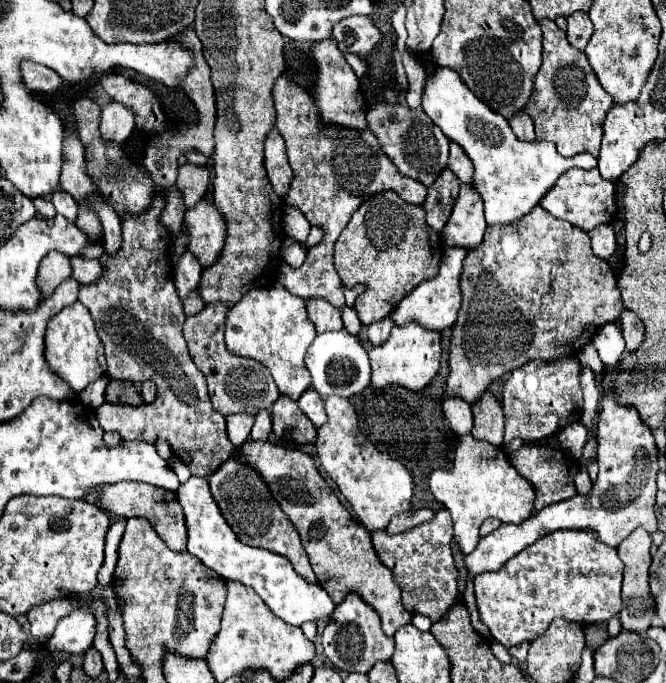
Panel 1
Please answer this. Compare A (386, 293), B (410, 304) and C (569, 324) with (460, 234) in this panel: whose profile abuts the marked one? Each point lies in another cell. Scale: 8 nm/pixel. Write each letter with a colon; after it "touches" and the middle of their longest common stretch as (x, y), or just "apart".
A: touches (442, 240)
B: touches (457, 247)
C: touches (481, 241)

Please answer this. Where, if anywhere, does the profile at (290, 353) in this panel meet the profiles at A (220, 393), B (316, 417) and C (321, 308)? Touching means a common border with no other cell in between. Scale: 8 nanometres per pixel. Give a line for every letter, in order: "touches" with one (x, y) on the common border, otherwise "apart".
A: touches (248, 357)
B: touches (303, 391)
C: touches (310, 318)

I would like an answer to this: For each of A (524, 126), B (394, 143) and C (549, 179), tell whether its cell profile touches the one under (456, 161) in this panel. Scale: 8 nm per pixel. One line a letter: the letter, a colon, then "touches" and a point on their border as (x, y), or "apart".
A: apart
B: touches (448, 154)
C: touches (468, 157)

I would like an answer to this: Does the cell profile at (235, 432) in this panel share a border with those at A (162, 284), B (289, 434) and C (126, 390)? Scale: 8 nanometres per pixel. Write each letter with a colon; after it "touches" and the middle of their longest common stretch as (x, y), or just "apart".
A: touches (227, 434)
B: apart
C: apart

